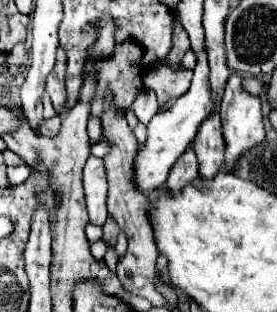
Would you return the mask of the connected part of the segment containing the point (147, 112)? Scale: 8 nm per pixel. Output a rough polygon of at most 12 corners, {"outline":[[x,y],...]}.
{"outline":[[145,87],[133,101],[133,111],[147,125],[157,113],[157,95]]}

